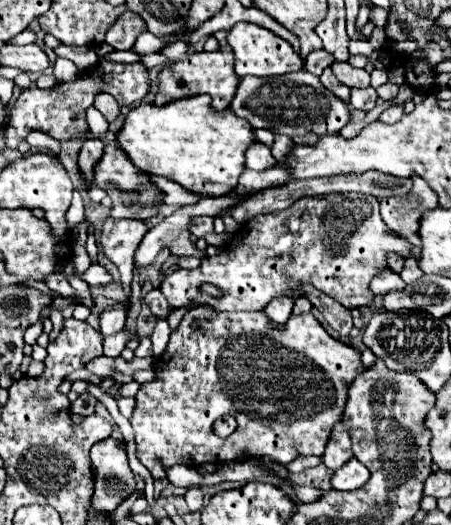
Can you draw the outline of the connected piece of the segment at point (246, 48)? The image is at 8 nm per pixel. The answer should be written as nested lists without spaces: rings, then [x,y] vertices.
[[[238,22],[226,36],[228,44],[234,50],[234,60],[236,60],[236,74],[238,76],[278,76],[278,74],[288,74],[288,72],[296,72],[304,66],[302,58],[292,50],[292,46],[282,40],[280,36],[276,36],[274,32],[256,26],[256,24],[248,24],[248,22]]]

